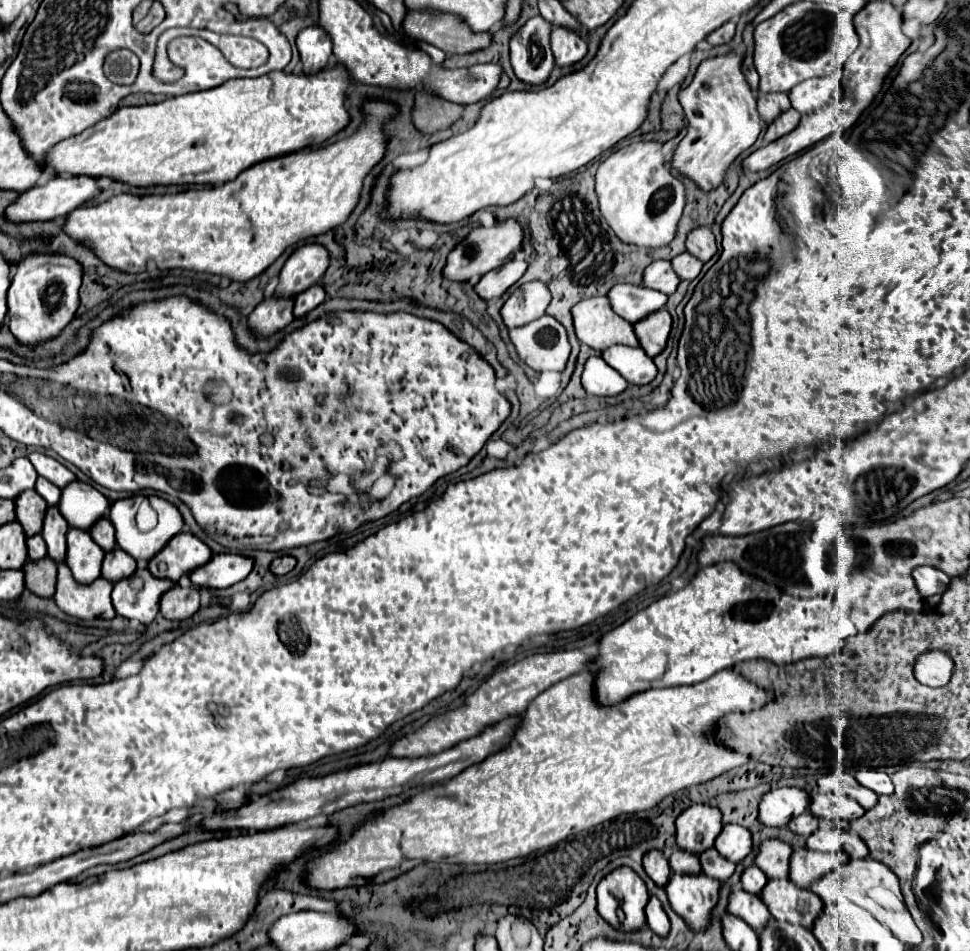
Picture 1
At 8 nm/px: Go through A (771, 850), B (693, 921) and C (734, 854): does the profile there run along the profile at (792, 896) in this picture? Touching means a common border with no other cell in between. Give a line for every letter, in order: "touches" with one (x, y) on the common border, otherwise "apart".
A: touches (777, 879)
B: apart
C: apart

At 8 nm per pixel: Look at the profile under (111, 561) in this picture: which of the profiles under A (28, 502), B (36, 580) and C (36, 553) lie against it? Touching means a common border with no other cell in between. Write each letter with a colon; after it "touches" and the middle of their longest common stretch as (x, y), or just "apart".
A: apart
B: apart
C: apart

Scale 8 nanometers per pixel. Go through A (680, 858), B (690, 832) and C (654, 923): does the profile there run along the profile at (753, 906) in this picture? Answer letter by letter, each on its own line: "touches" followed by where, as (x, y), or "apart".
A: apart
B: apart
C: apart

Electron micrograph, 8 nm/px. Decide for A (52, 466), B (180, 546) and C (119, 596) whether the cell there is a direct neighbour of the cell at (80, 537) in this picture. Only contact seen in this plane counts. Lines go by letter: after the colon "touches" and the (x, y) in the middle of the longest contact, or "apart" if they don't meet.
A: apart
B: apart
C: apart

